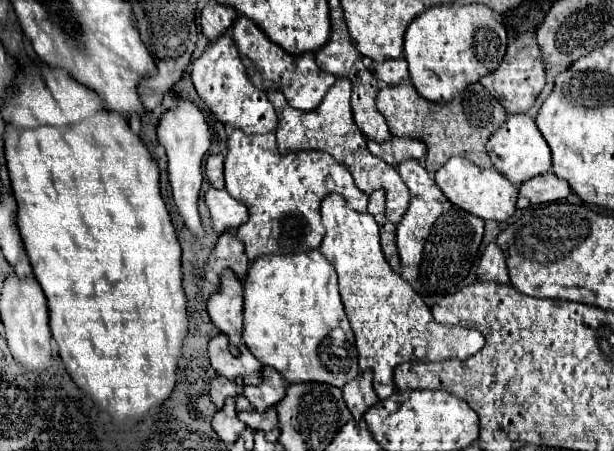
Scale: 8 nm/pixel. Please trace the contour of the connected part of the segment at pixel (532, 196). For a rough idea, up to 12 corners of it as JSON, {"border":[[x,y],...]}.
{"border":[[543,173],[519,187],[517,207],[553,203],[571,187],[555,173]]}

